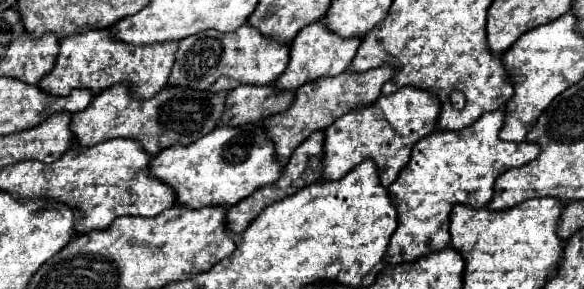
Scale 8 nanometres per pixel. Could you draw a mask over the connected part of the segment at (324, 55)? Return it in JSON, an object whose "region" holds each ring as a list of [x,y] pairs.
{"region":[[[317,21],[317,23],[311,23],[307,27],[303,27],[297,37],[293,39],[291,43],[291,59],[289,59],[289,65],[287,69],[283,71],[283,75],[275,81],[275,85],[279,89],[297,89],[301,87],[303,83],[309,83],[309,81],[315,81],[319,77],[325,77],[325,75],[339,75],[343,73],[345,69],[349,69],[357,49],[359,49],[359,43],[361,39],[355,37],[355,39],[343,39],[339,37],[337,33],[329,31],[327,25],[323,21]]]}

